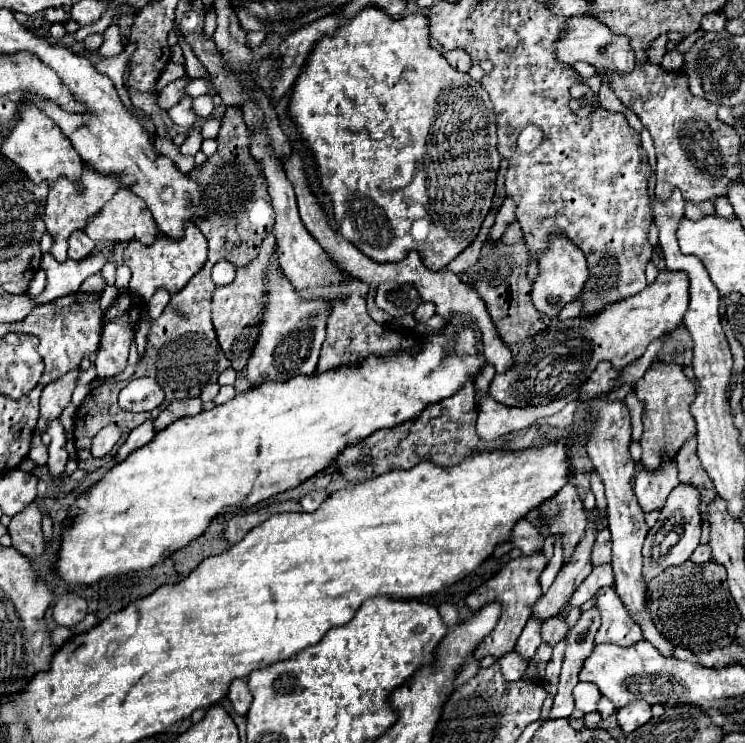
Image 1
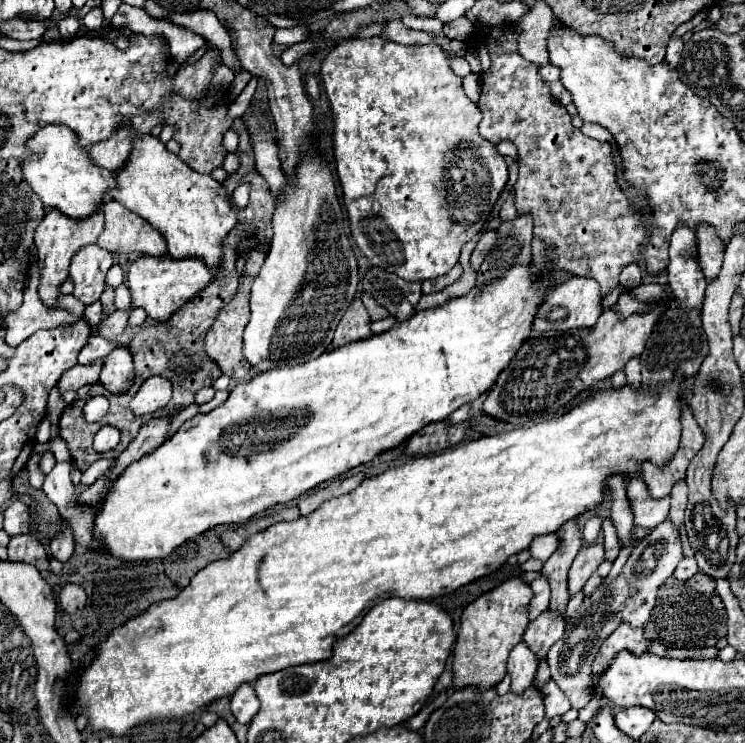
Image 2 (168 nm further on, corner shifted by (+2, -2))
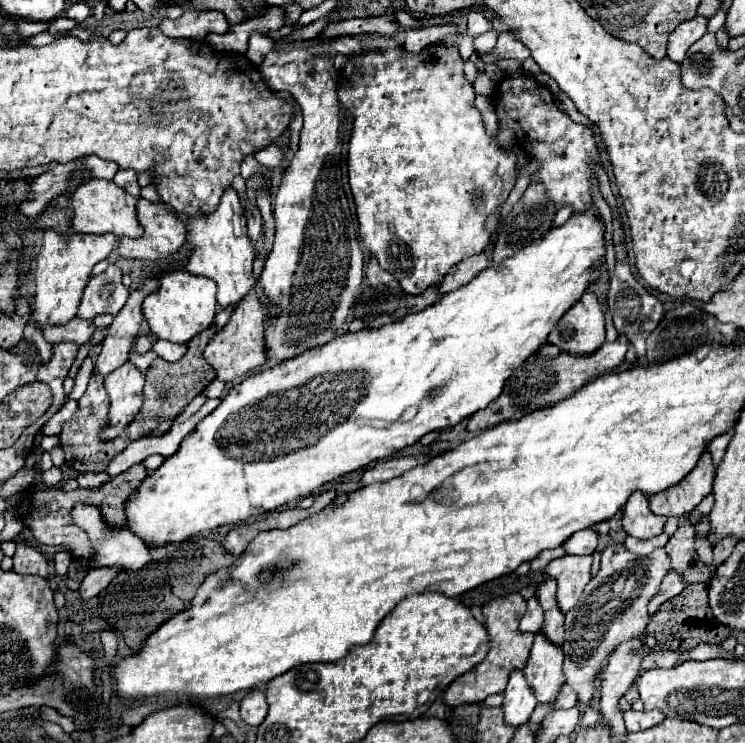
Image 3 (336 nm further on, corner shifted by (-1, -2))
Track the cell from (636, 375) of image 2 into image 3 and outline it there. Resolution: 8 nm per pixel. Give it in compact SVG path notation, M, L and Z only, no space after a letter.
M614 219L614 245L616 245L616 257L618 257L618 265L614 269L612 275L612 283L610 283L610 291L608 291L608 307L614 315L614 325L618 329L618 333L624 333L630 337L630 343L636 349L638 359L642 359L646 355L646 339L648 335L656 329L658 321L664 315L664 305L660 303L658 297L654 297L652 293L648 293L644 289L644 285L632 275L628 261L624 259L624 247L620 247L622 243L622 231L620 231L620 223L618 219Z

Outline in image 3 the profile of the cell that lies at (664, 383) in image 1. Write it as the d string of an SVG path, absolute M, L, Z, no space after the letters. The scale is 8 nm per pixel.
M704 451L698 459L698 465L680 483L648 497L650 509L656 515L664 517L680 517L684 513L690 513L712 491L712 481L712 455L710 451Z

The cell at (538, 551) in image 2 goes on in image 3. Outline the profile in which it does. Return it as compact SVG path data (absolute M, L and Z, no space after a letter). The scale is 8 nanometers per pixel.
M582 529L576 531L566 543L562 543L562 549L570 555L592 555L598 545L598 535L594 529Z

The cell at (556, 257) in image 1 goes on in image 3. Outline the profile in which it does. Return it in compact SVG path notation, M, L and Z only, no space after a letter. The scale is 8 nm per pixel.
M590 289L572 305L548 335L548 343L570 353L592 353L604 343L604 315L596 293Z

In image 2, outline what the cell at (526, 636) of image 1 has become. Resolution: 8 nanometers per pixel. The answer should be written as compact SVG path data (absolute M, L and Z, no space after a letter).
M521 641L519 645L515 645L507 661L507 675L511 677L511 693L515 695L525 693L531 687L535 673L537 673L537 661L533 653L527 649L527 645L523 645Z

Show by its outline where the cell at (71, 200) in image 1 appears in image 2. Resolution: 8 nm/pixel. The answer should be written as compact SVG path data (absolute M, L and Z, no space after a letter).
M49 209L49 213L43 217L35 231L35 247L37 247L37 263L39 263L39 297L47 307L55 307L57 299L61 295L59 287L69 277L69 265L71 257L85 245L97 243L97 237L103 231L103 213L93 213L87 219L75 221L71 217L65 217L57 209Z

